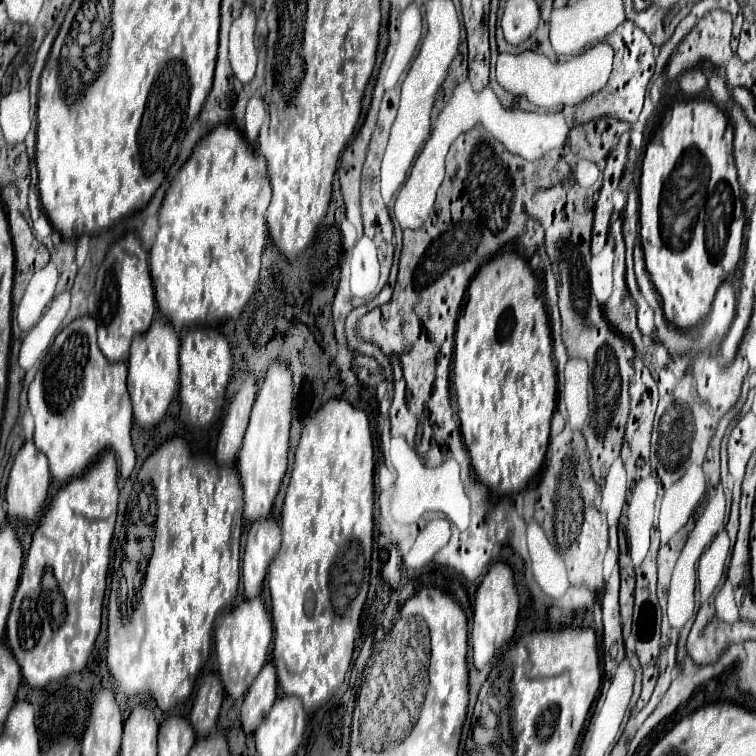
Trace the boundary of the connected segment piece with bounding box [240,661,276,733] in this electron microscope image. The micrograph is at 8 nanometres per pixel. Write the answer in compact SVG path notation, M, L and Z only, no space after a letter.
M268 661L244 697L240 709L242 729L246 733L254 733L274 701L276 701L276 669Z

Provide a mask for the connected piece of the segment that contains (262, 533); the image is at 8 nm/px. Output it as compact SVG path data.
M272 517L254 521L250 525L242 555L242 585L248 599L260 593L268 565L280 549L280 541L280 527Z

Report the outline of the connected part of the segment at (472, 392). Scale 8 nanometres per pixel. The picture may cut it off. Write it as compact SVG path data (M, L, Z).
M500 251L496 253L484 267L478 269L478 273L472 277L468 285L468 293L464 299L464 313L462 319L464 323L456 325L456 339L454 339L454 377L456 377L456 401L458 401L458 415L460 415L460 431L464 445L470 453L472 469L478 475L478 479L496 495L502 493L518 493L522 487L528 485L528 481L540 471L544 453L548 447L548 437L550 437L550 417L556 407L556 365L552 359L552 337L550 337L550 327L548 327L548 315L544 309L544 299L542 291L538 293L538 281L534 273L530 271L528 263L512 253L512 251Z

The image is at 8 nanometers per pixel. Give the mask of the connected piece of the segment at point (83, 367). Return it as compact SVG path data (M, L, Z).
M80 317L60 331L28 389L28 407L34 415L34 443L48 457L54 479L68 481L70 477L80 475L90 465L90 461L94 461L106 449L114 451L122 477L132 473L136 455L130 439L132 401L126 391L126 363L112 365L110 361L104 361L104 355L96 343L96 321L92 317Z

